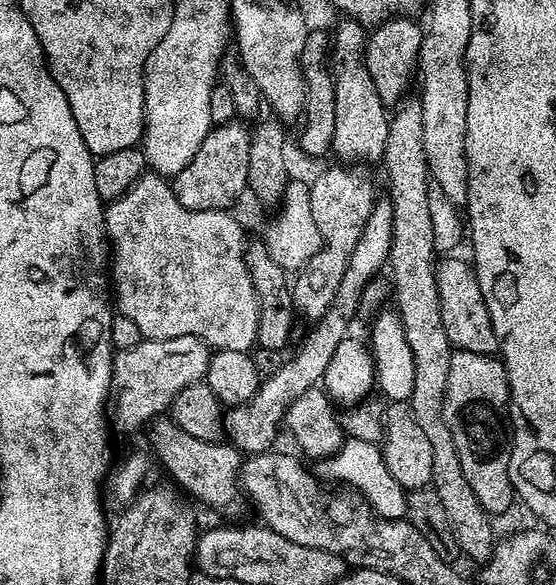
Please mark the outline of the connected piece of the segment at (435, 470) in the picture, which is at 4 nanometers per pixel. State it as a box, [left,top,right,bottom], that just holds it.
[381,97,496,565]

